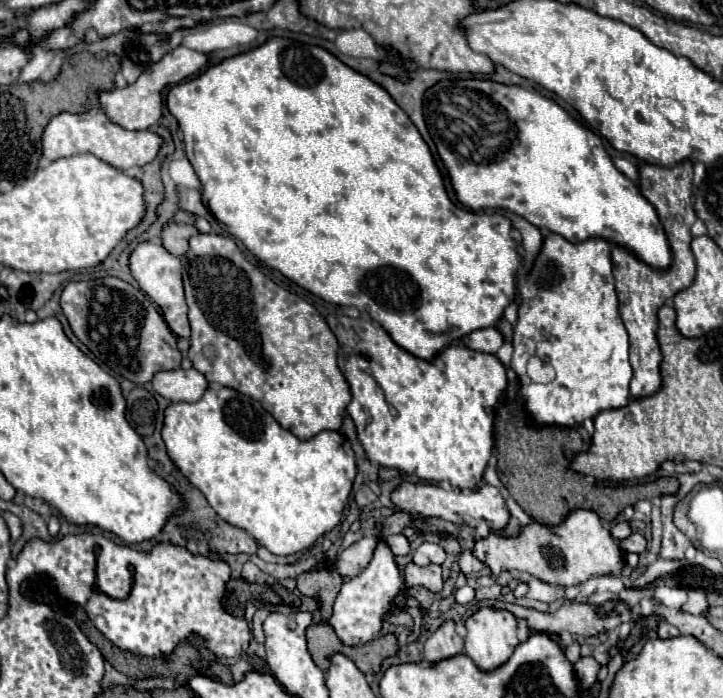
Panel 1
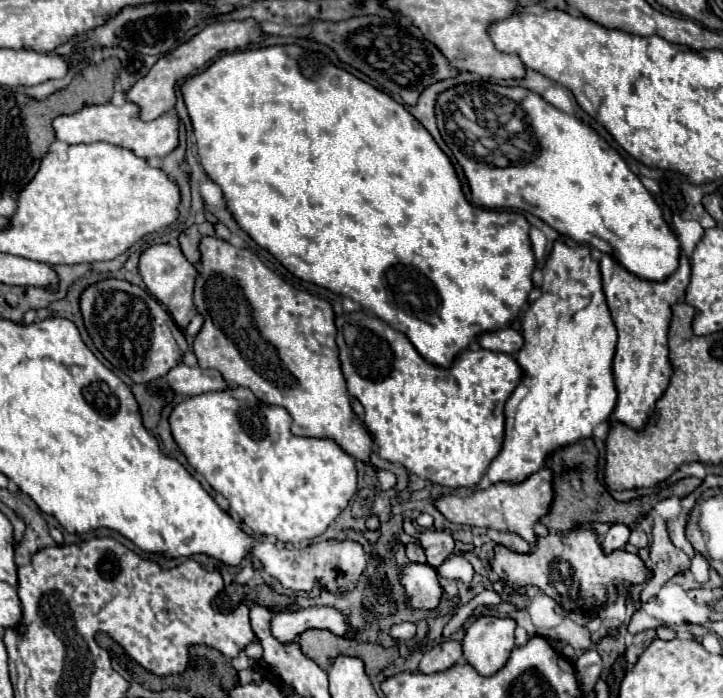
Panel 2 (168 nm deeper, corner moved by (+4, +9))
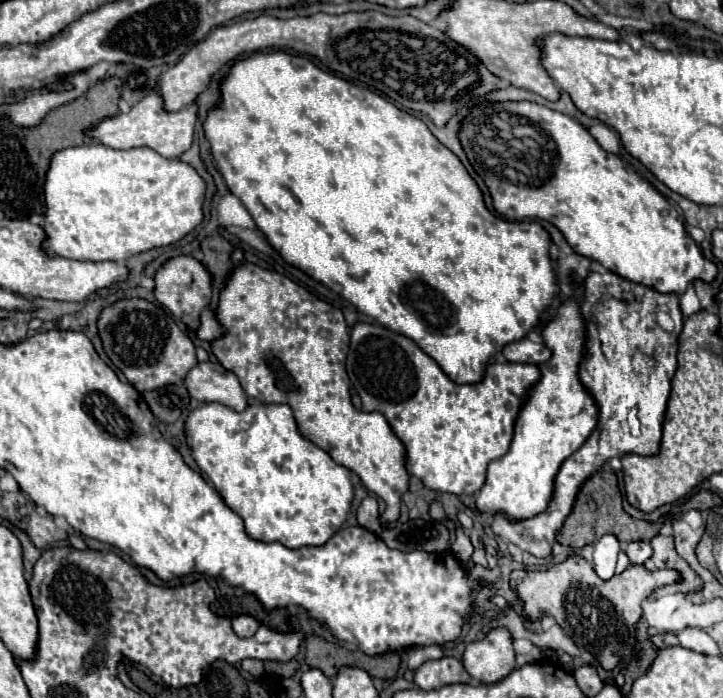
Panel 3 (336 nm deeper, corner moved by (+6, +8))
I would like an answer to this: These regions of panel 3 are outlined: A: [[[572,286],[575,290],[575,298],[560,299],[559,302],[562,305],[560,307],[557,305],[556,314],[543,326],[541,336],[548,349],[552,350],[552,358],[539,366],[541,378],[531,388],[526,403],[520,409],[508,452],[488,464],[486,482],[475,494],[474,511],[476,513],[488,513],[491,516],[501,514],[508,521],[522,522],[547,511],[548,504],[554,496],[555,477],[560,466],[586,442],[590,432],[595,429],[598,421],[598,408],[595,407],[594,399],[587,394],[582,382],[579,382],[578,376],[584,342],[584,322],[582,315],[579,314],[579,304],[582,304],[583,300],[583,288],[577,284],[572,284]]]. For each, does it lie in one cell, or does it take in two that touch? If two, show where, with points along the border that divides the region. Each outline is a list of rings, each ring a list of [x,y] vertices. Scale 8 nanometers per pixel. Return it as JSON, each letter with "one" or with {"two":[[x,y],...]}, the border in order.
{"A":"one"}

